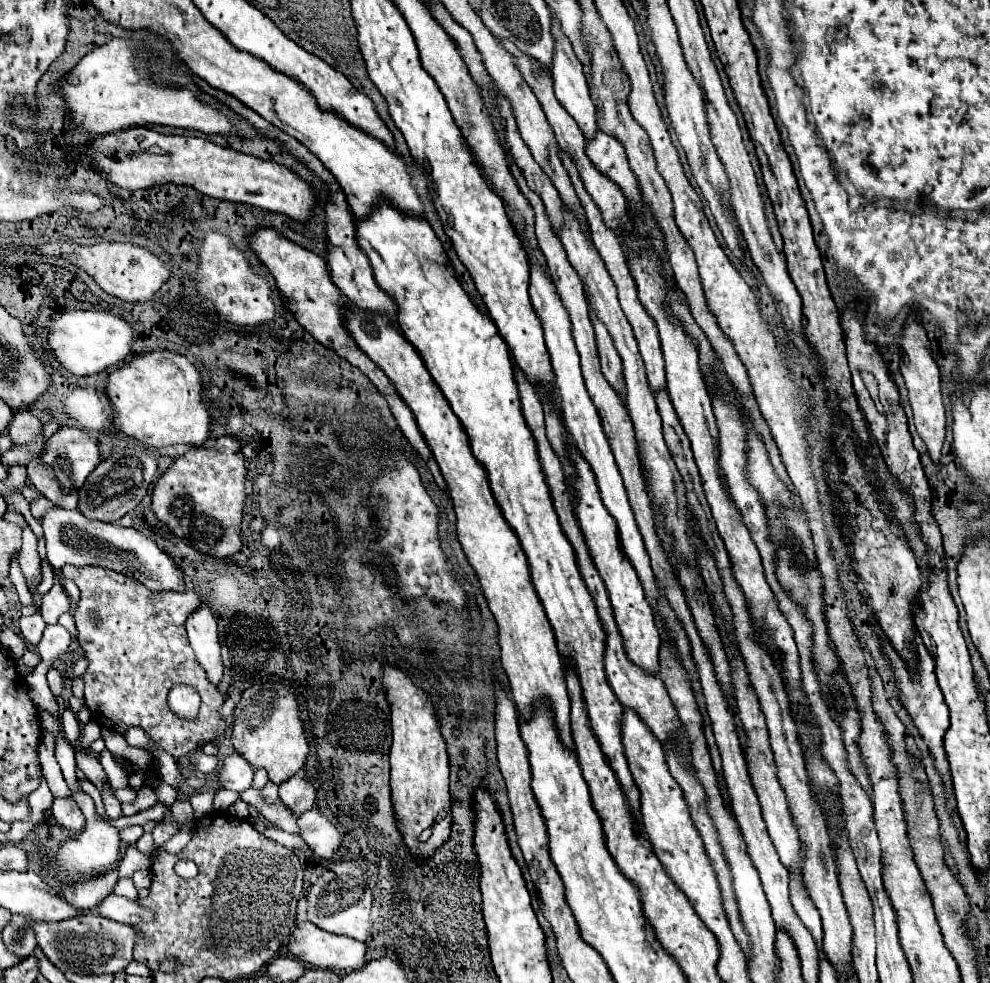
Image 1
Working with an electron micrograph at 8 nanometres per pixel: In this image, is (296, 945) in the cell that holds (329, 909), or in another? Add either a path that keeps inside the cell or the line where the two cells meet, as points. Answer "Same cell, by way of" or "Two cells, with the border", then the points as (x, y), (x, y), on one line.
Two cells, with the border (308, 920), (326, 932), (349, 936), (360, 942), (365, 942)

